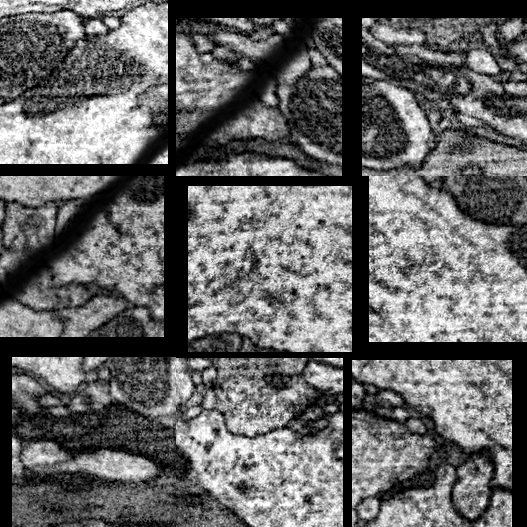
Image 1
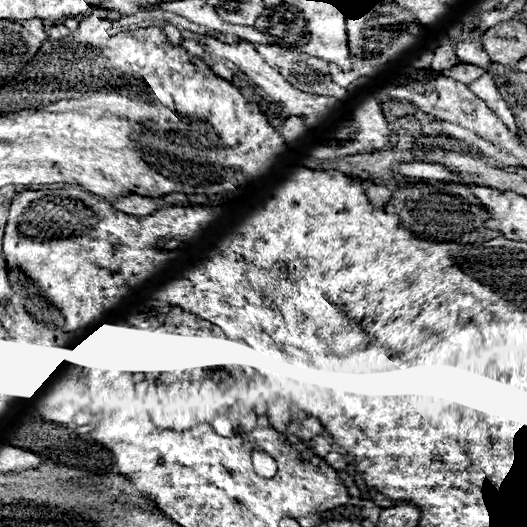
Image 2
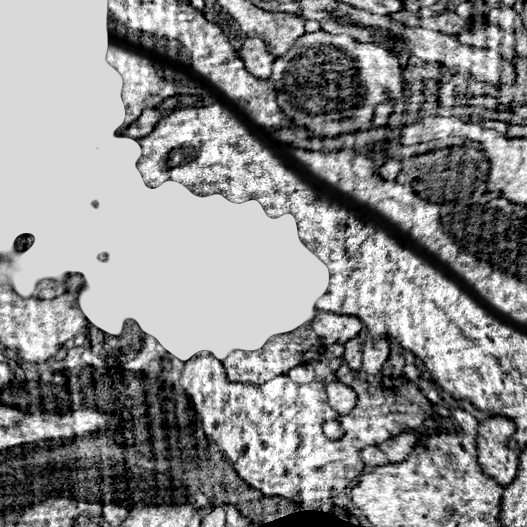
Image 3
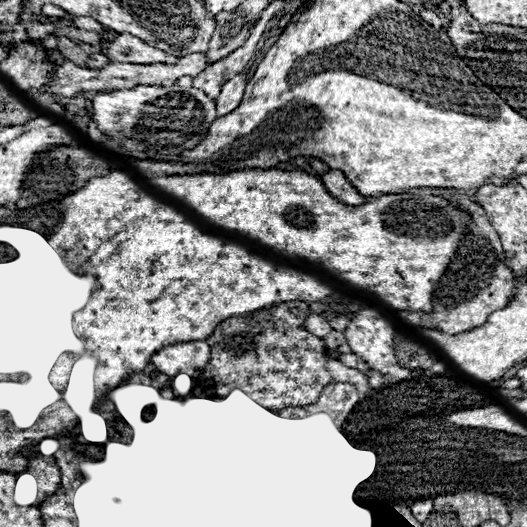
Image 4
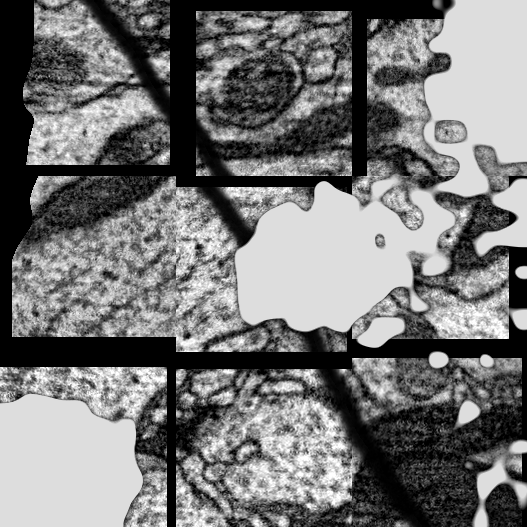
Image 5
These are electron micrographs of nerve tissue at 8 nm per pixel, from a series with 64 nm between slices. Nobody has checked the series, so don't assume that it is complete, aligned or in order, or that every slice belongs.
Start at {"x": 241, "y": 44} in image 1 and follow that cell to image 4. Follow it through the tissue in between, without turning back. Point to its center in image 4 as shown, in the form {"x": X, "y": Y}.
{"x": 214, "y": 78}

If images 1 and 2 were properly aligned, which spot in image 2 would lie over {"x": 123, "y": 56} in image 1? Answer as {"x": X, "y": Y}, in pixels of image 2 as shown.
{"x": 85, "y": 61}

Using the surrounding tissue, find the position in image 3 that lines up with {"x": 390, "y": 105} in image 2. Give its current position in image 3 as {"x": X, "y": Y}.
{"x": 413, "y": 68}

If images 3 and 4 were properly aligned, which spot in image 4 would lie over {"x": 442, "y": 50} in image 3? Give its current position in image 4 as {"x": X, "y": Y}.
{"x": 56, "y": 86}

